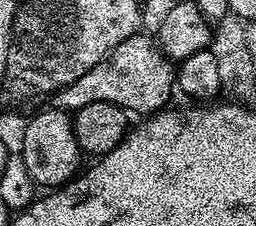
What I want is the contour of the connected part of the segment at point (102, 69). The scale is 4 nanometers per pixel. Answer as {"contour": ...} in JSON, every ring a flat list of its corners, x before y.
{"contour":[[137,32,122,40,114,52,94,64,94,68,90,68,90,72,83,74,80,79,74,80,74,84,66,84,66,88,51,95,50,102,55,109,69,112,86,108,86,104,112,102,133,115,151,116,171,103,168,101,172,98,172,90,174,94,175,86,176,72,172,59,162,53,155,37,147,38,144,32]]}

